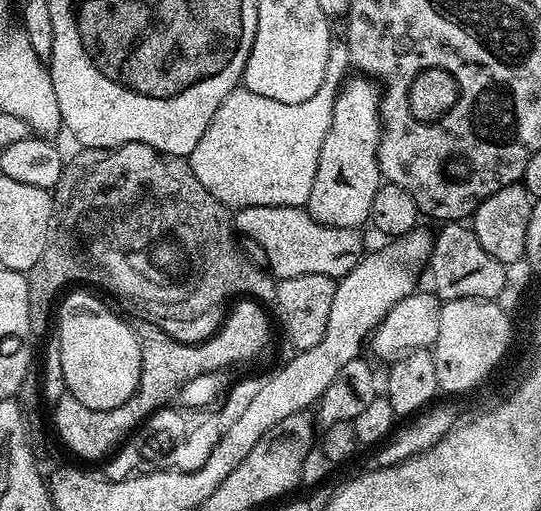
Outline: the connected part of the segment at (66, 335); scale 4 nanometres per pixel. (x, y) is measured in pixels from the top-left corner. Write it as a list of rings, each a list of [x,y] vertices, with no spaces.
[[[69,290],[58,303],[58,338],[67,394],[78,397],[90,409],[114,409],[129,399],[138,385],[140,340],[127,322],[124,324],[110,308],[104,307],[102,300],[84,291],[87,290]]]

